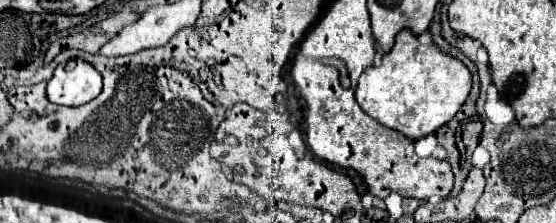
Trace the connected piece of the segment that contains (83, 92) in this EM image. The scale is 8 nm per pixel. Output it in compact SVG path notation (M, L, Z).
M68 60L66 64L60 64L54 70L54 76L50 78L50 82L46 84L46 96L52 104L60 104L60 106L82 106L86 102L90 102L92 98L96 98L102 90L102 76L100 72L96 72L94 66L90 66L84 60Z

